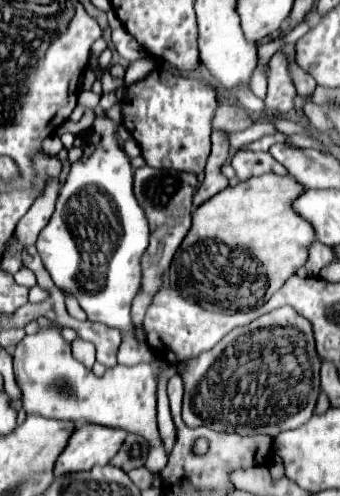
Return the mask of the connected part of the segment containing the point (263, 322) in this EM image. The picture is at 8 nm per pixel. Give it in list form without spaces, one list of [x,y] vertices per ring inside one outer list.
[[[291,307],[275,309],[245,327],[233,329],[211,351],[201,353],[187,363],[185,371],[181,373],[185,381],[183,419],[191,427],[207,425],[213,431],[239,435],[263,433],[269,437],[277,437],[281,431],[297,429],[311,419],[315,401],[319,397],[319,367],[321,359],[315,351],[309,321]]]

